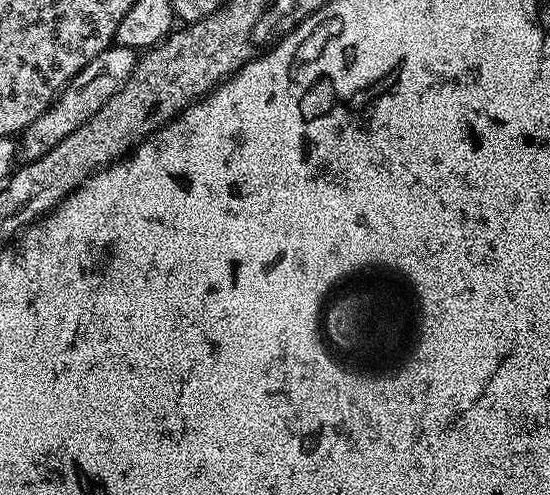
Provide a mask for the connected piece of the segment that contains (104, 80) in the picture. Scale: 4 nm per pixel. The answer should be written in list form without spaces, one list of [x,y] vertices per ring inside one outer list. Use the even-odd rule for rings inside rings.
[[[119,45],[98,53],[98,57],[94,57],[94,61],[86,65],[86,69],[79,71],[64,86],[60,98],[50,104],[46,113],[42,113],[42,117],[38,117],[22,132],[18,139],[19,154],[25,160],[42,157],[50,153],[50,149],[54,149],[54,145],[58,145],[62,137],[70,137],[70,133],[74,133],[78,125],[86,125],[86,121],[90,121],[90,117],[94,117],[94,113],[98,113],[98,109],[102,109],[102,105],[106,105],[106,101],[110,101],[110,97],[114,97],[118,89],[122,89],[122,85],[136,68],[137,58],[137,52],[133,48]]]

